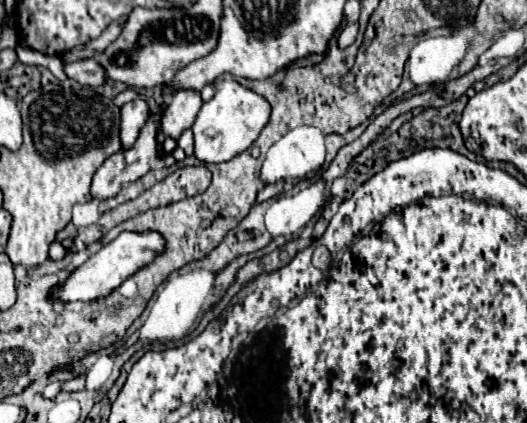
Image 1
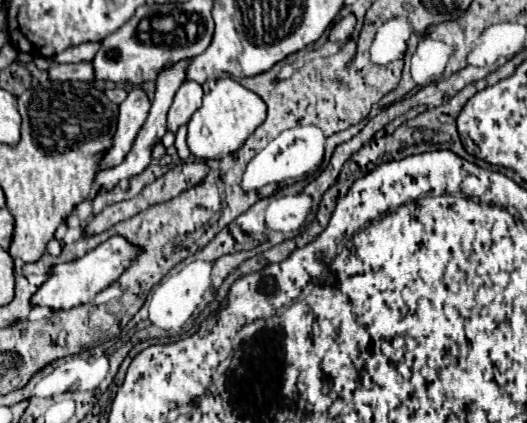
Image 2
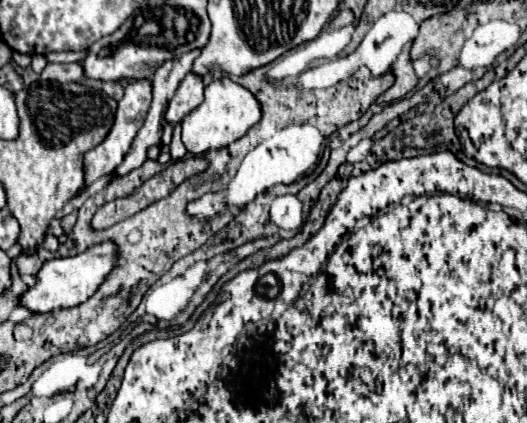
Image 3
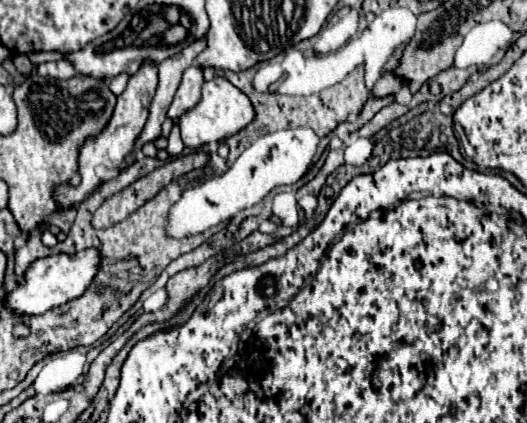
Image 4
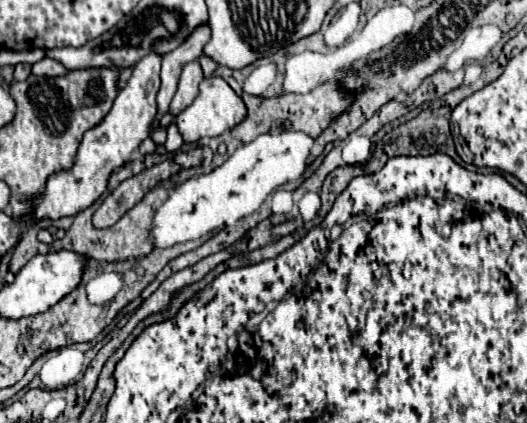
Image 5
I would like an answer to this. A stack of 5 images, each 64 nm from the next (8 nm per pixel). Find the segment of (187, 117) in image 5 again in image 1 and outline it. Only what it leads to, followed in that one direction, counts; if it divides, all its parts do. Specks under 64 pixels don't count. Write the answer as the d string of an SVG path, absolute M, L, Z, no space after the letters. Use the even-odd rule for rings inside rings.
M224 80L214 96L206 100L192 124L194 132L194 156L202 162L226 162L244 152L266 126L270 118L270 104L260 94L240 86L236 80Z

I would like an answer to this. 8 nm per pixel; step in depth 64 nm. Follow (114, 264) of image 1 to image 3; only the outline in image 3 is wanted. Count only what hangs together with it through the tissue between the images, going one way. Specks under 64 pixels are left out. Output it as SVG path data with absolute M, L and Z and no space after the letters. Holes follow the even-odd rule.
M104 242L104 244L96 244L88 250L84 250L82 254L70 256L70 258L52 258L46 260L40 266L40 272L36 272L36 284L30 286L22 296L20 296L20 306L36 312L36 314L44 314L44 312L52 312L58 308L70 308L70 306L78 306L84 300L88 300L96 288L102 284L104 276L112 270L114 266L114 244L112 242Z

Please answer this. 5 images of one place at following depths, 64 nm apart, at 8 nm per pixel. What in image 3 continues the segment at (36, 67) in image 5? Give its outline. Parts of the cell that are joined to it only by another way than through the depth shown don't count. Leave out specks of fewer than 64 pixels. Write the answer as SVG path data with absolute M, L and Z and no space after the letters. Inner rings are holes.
M46 64L40 78L44 80L60 80L60 82L76 82L84 76L80 64Z

